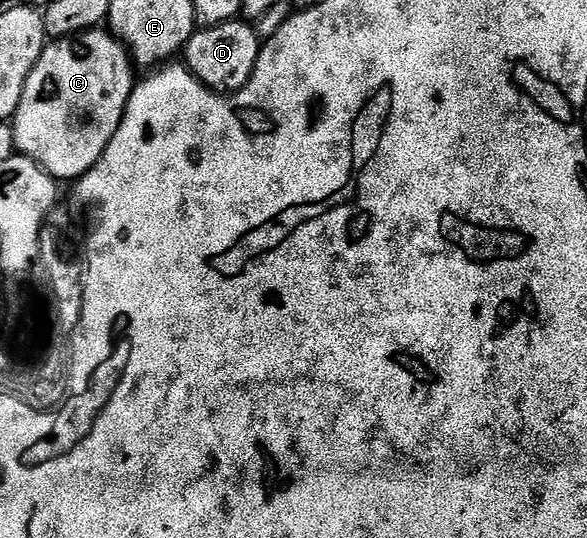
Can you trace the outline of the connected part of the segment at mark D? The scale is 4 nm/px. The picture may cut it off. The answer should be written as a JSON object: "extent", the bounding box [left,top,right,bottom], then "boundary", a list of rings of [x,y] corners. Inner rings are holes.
{"extent":[184,17,260,93],"boundary":[[[235,17],[214,26],[203,26],[195,30],[184,48],[184,66],[195,77],[219,93],[233,93],[250,80],[260,50],[260,35],[249,22]]]}

